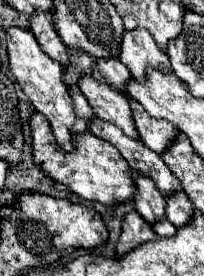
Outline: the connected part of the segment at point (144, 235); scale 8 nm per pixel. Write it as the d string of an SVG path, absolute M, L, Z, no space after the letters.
M129 212L123 220L123 232L121 232L121 238L117 244L117 258L123 258L133 248L137 248L149 240L155 240L155 238L157 238L157 234L153 232L153 228L147 222L143 222L143 218L137 212Z

